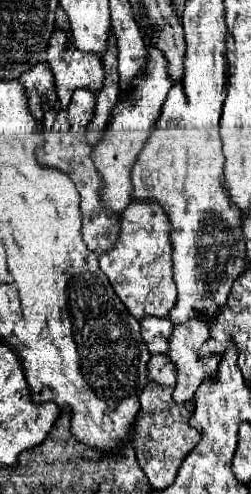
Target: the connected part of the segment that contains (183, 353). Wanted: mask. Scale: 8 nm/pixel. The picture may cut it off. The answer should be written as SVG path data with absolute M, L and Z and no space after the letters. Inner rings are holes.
M191 319L183 325L173 327L173 333L171 333L171 339L169 339L169 345L171 345L169 359L177 367L177 387L173 391L175 403L193 401L193 395L195 395L197 387L203 383L203 379L211 379L211 375L215 375L215 371L219 367L221 355L211 355L211 357L199 359L199 349L207 341L207 335L209 335L209 325L207 325L207 321L199 321L199 319Z

